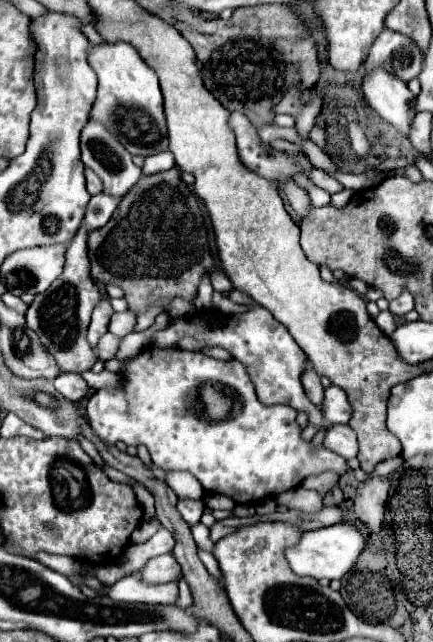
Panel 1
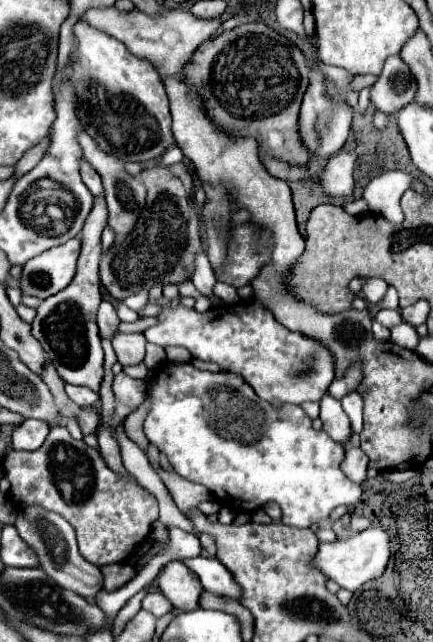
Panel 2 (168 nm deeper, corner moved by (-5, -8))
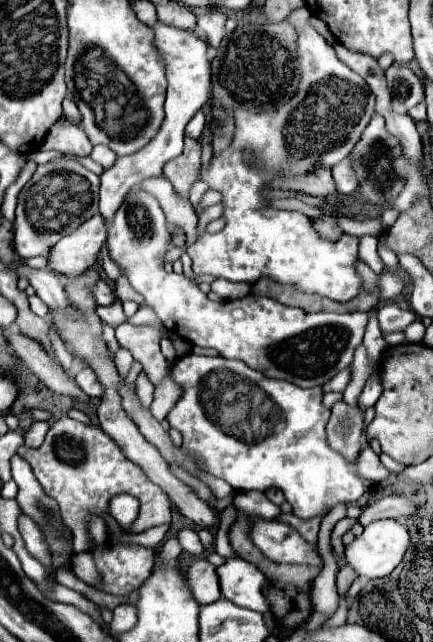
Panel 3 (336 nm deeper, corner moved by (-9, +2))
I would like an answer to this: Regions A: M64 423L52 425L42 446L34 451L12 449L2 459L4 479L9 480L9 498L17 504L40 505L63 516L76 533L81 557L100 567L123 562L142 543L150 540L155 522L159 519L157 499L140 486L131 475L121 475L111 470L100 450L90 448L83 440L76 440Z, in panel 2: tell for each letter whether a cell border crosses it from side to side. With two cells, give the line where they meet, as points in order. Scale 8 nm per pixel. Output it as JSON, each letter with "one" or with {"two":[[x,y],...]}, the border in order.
{"A":"one"}

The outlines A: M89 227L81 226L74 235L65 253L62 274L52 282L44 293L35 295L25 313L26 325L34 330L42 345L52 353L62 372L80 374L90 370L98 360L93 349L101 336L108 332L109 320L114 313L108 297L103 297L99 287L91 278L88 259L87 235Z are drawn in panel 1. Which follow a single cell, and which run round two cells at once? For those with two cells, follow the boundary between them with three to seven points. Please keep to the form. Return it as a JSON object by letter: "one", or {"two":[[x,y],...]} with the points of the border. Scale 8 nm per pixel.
{"A":{"two":[[103,297],[91,311],[85,333],[87,343],[93,348]]}}

